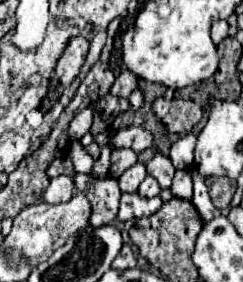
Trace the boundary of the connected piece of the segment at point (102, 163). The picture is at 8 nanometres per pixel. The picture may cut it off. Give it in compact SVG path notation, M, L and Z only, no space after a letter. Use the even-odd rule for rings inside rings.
M109 145L101 147L101 155L99 155L99 159L95 159L95 167L93 167L93 171L91 171L93 177L97 177L97 179L105 179L105 177L107 177L111 151L113 151L113 147L109 147Z

